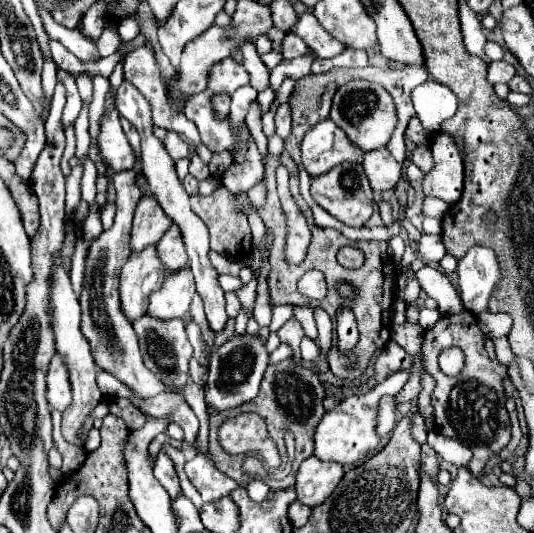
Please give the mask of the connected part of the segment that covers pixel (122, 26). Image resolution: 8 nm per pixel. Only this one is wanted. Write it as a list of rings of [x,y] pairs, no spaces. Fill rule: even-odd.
[[[125,18],[119,22],[119,38],[121,38],[121,48],[125,48],[129,42],[135,40],[135,36],[139,34],[139,24],[135,18]]]

